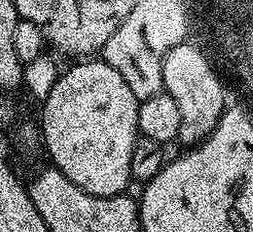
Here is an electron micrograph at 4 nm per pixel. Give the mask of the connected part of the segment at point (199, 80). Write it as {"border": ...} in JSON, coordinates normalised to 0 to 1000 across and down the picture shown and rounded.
{"border":[[[751,177],[692,190],[668,211],[652,263],[636,280],[644,319],[644,392],[700,435],[700,470],[715,483],[715,556],[704,612],[723,625],[791,616],[846,556],[881,496],[885,345],[814,233],[806,241]]]}

